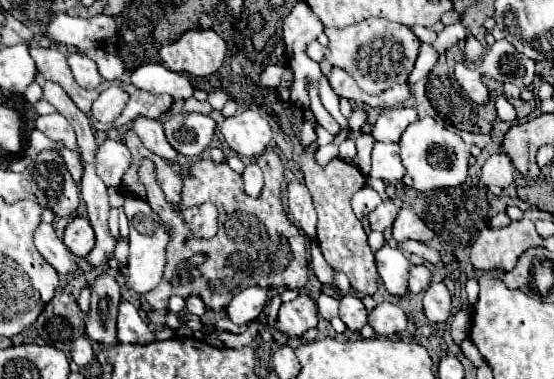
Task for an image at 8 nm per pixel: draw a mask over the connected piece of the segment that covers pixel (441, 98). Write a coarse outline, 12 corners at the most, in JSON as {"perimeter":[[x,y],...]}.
{"perimeter":[[454,47],[428,75],[426,97],[456,129],[490,133],[494,107],[478,107],[454,79]]}

